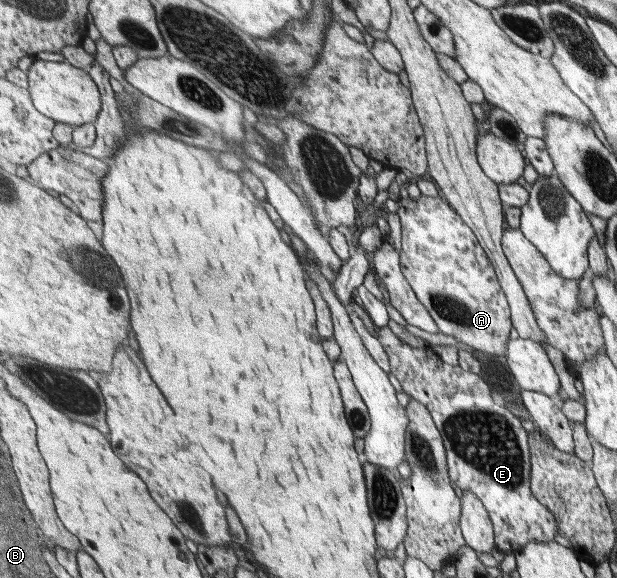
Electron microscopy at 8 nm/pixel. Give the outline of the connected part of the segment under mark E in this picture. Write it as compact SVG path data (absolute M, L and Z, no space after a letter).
M387 326L379 328L378 332L380 333L378 338L389 357L391 367L388 367L388 372L398 389L408 394L410 399L420 401L428 407L436 421L445 445L445 453L448 455L448 469L452 483L459 491L470 490L475 493L488 510L494 524L497 549L500 552L515 553L533 542L555 541L557 534L561 534L560 524L531 489L530 433L525 431L521 419L493 401L491 393L493 387L481 375L465 371L460 365L445 363L433 347L425 345L417 348L405 344Z

